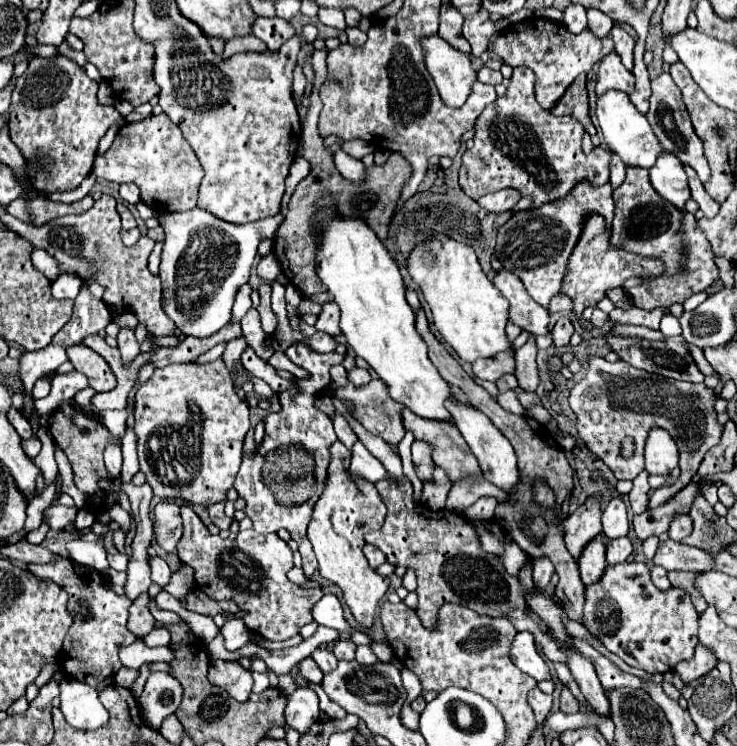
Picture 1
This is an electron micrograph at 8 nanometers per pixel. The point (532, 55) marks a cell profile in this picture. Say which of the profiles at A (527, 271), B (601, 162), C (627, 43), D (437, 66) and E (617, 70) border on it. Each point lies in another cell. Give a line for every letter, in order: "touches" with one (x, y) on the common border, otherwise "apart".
A: apart
B: touches (533, 87)
C: touches (612, 41)
D: apart
E: touches (604, 54)

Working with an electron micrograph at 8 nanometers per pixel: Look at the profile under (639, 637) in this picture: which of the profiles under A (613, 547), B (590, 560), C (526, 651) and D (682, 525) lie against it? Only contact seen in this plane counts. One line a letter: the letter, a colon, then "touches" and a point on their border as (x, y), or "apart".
A: touches (617, 562)
B: touches (598, 578)
C: apart
D: apart

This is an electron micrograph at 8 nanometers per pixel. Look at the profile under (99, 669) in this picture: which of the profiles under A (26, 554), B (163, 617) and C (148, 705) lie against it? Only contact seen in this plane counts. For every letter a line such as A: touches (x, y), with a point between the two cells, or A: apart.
A: touches (47, 563)
B: apart
C: apart

